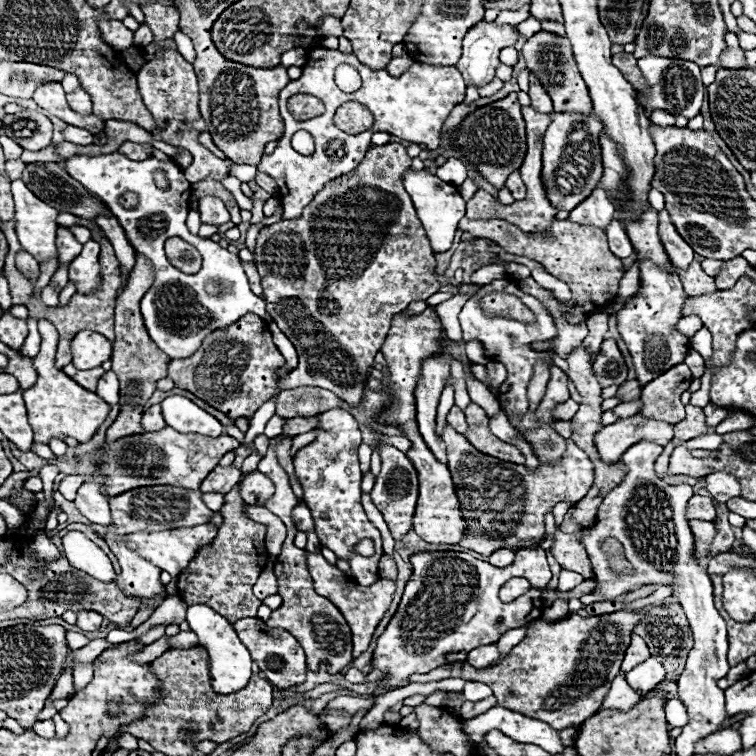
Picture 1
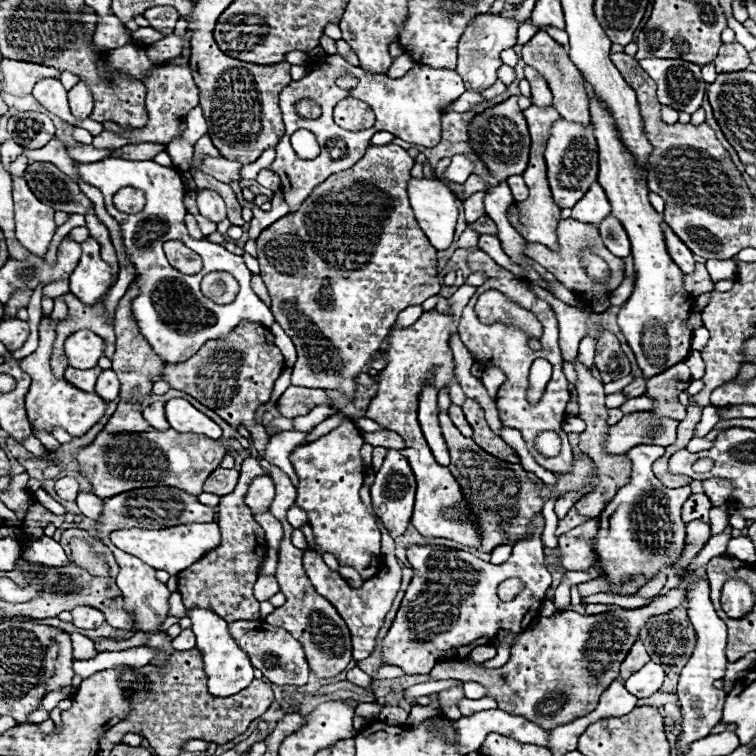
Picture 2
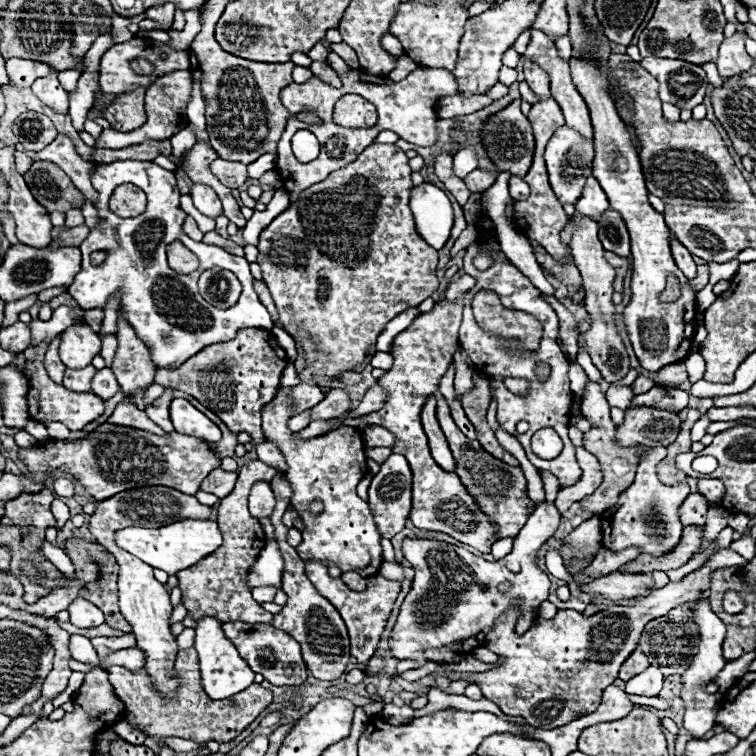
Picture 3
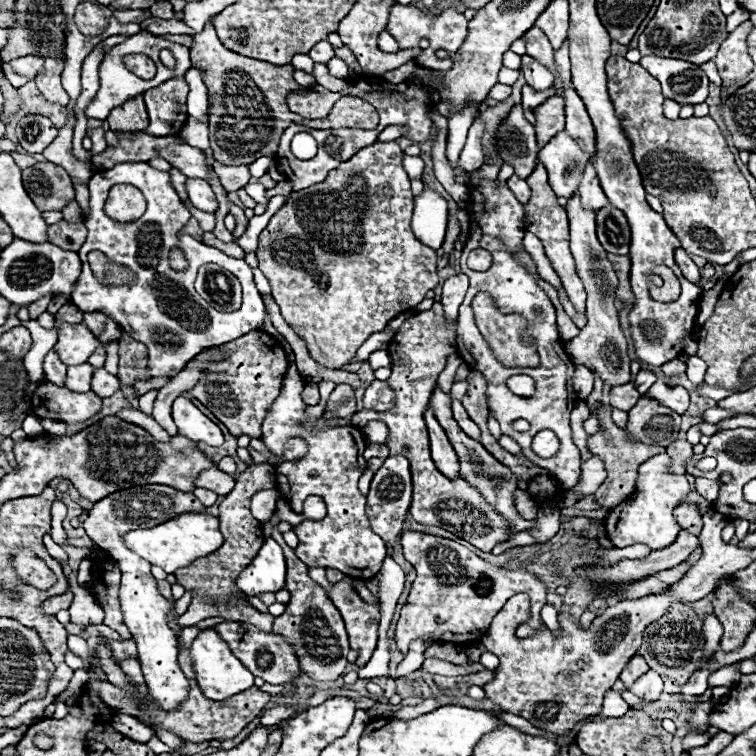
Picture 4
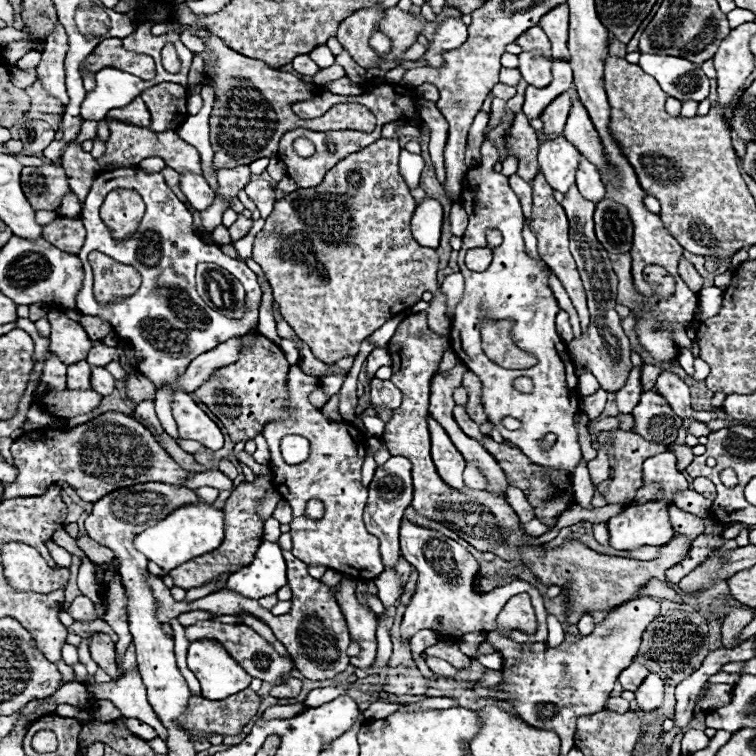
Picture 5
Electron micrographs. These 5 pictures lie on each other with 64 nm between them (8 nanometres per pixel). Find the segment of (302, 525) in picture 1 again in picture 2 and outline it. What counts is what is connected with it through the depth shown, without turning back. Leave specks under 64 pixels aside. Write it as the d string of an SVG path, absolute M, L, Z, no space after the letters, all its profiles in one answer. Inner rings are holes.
M292 506L288 510L288 522L294 526L294 528L302 528L304 524L308 524L308 512L298 508L298 506Z

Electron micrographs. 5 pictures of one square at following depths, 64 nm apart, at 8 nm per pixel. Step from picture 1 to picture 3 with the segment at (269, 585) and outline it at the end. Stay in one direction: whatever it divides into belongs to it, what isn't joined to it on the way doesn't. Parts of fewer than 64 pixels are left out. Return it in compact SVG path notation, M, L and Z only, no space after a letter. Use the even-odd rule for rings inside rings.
M260 586L260 588L254 588L254 590L252 590L254 598L256 598L260 604L262 604L262 602L272 602L276 592L278 592L276 586Z

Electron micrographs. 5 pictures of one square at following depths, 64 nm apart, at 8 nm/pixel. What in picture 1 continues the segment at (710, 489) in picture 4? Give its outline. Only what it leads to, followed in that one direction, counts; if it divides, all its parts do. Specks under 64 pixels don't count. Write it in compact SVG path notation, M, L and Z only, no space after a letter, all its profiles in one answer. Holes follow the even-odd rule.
M714 472L706 476L706 488L716 502L726 502L728 498L742 494L740 482L730 472Z

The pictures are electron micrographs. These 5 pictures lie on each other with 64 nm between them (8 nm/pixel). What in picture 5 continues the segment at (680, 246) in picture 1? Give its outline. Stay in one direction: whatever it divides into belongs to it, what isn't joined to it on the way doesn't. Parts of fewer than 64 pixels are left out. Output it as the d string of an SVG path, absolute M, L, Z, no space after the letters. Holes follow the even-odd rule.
M680 256L680 266L678 266L678 272L682 276L682 280L694 290L694 292L700 292L702 290L702 276L696 272L694 264L688 262L684 256Z

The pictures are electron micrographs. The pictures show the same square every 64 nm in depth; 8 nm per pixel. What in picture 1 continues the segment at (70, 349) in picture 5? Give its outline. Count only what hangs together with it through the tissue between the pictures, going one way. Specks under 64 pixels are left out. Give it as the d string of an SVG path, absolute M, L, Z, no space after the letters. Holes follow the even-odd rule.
M82 330L72 338L72 364L80 370L102 366L112 356L112 344L102 334Z

